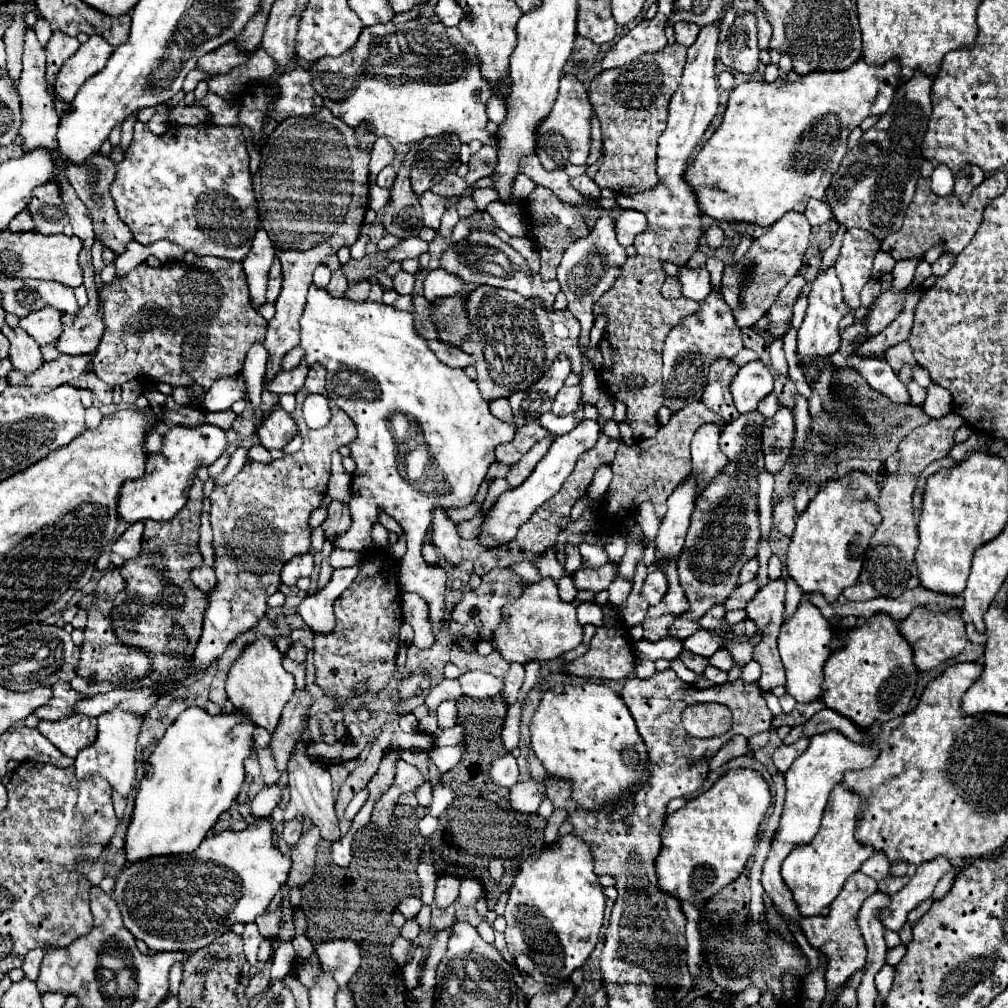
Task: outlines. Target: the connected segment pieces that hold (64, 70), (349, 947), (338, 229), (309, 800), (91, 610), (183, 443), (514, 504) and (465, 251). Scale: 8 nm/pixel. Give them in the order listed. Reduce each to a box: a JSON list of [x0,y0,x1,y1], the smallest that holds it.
[[54,35,112,103],[314,939,362,987],[252,111,370,385],[284,741,342,841],[76,567,152,685],[118,425,226,523],[476,419,598,549],[440,231,560,311]]

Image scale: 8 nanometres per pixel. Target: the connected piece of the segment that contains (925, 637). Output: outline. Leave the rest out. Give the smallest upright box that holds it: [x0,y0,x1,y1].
[898,609,966,671]

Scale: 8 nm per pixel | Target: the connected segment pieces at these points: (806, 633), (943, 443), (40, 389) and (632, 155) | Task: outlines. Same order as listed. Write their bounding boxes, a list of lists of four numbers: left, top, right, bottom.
[[778,599,830,703],[852,413,966,601],[10,355,92,395],[590,43,686,193]]

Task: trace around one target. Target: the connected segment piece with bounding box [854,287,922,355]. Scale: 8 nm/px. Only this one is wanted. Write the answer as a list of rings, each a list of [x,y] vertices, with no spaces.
[[[922,287],[912,291],[906,299],[906,305],[904,305],[904,311],[900,313],[900,317],[896,321],[892,321],[880,334],[868,339],[866,343],[855,349],[854,353],[856,355],[871,355],[876,351],[886,351],[888,347],[898,345],[902,341],[908,341],[908,335],[912,331],[912,317],[914,317],[914,309],[916,309],[920,293],[922,293]]]

